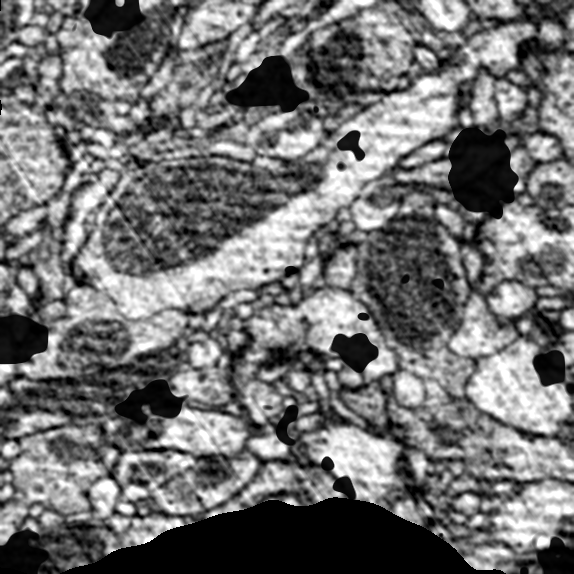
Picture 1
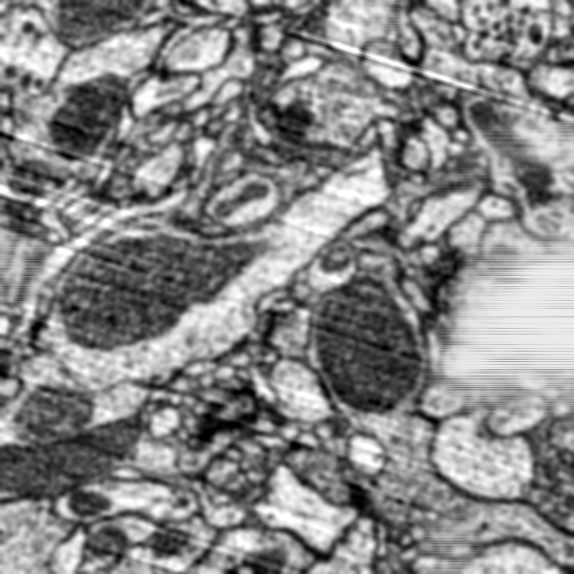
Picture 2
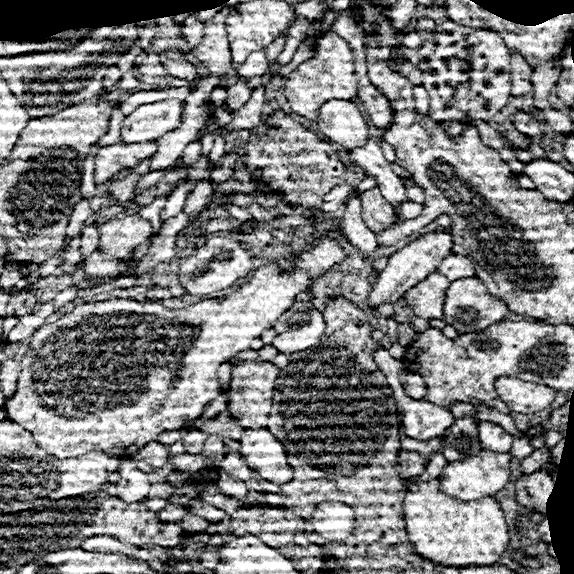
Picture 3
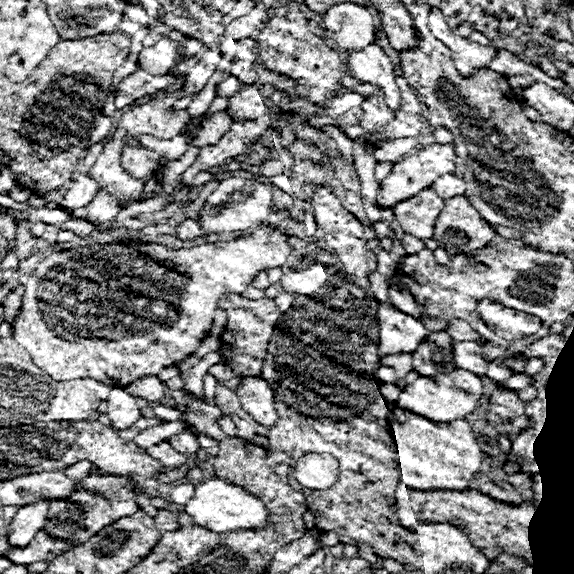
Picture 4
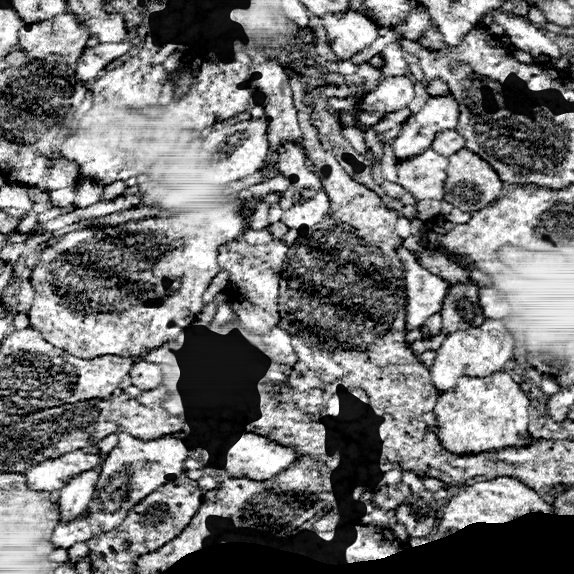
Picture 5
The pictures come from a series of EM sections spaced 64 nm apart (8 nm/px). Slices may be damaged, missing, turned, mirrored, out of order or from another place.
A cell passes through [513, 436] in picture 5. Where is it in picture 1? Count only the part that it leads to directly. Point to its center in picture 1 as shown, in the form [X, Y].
[509, 385]

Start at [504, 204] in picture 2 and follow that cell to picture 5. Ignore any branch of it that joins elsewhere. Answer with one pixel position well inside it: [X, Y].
[446, 143]

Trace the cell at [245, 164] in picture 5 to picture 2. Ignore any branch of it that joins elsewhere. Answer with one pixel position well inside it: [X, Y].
[250, 199]

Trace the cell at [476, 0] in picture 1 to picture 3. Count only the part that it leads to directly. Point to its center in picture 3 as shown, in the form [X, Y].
[539, 257]

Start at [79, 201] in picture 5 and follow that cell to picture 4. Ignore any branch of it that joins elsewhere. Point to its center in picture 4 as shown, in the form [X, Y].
[104, 209]

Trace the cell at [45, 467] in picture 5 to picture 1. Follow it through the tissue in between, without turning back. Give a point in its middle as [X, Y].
[204, 433]

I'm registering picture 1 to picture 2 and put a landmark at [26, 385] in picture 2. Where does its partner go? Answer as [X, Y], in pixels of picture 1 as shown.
[69, 312]

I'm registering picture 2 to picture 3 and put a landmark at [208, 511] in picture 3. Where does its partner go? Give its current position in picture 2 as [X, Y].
[240, 444]

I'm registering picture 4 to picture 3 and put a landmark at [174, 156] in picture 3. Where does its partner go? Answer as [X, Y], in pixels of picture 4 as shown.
[197, 92]

